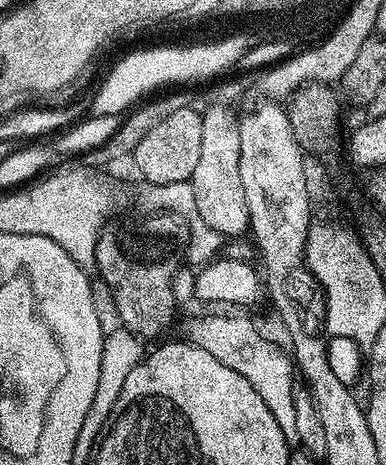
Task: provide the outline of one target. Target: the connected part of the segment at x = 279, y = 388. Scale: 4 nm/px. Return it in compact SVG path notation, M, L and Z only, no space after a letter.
M200 313L197 319L192 319L185 325L183 338L198 345L198 349L206 349L206 353L218 357L218 361L222 361L222 365L229 369L234 369L234 373L242 373L242 377L254 385L258 397L266 401L266 406L270 408L270 413L274 413L274 421L278 421L285 437L289 441L295 440L293 360L287 350L284 352L282 348L275 347L244 315L247 314L225 313L214 316Z

